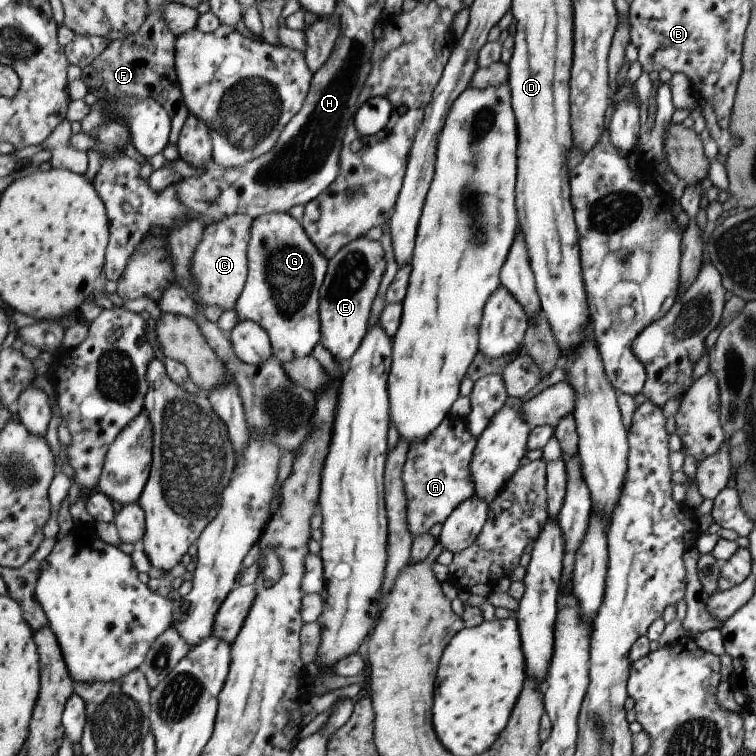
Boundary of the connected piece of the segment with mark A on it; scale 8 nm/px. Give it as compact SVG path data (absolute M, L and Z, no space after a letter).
M445 415L423 441L411 441L402 466L406 496L406 527L414 535L427 533L436 522L442 522L464 500L474 495L469 465L476 438L469 434L464 418Z

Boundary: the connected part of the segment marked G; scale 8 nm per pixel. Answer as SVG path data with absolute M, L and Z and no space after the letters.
M265 213L253 218L246 259L248 269L244 287L233 308L238 320L252 320L265 330L270 340L272 358L279 364L309 355L320 340L318 290L328 260L316 249L316 246L313 246L300 221L295 220L289 213Z

